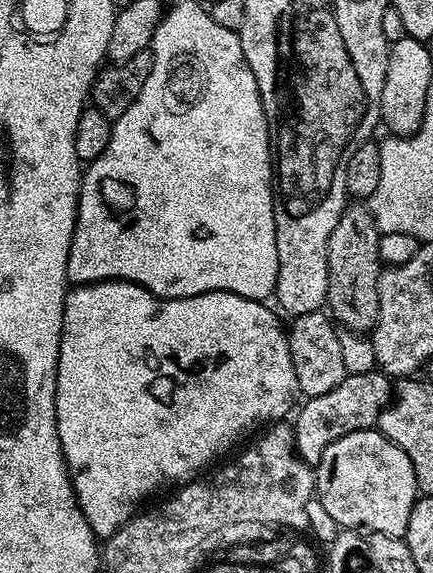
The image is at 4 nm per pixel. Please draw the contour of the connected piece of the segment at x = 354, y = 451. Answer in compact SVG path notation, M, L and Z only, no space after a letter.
M377 429L354 431L329 445L314 468L315 495L340 528L360 533L389 533L404 538L409 513L417 498L415 474L409 457Z

